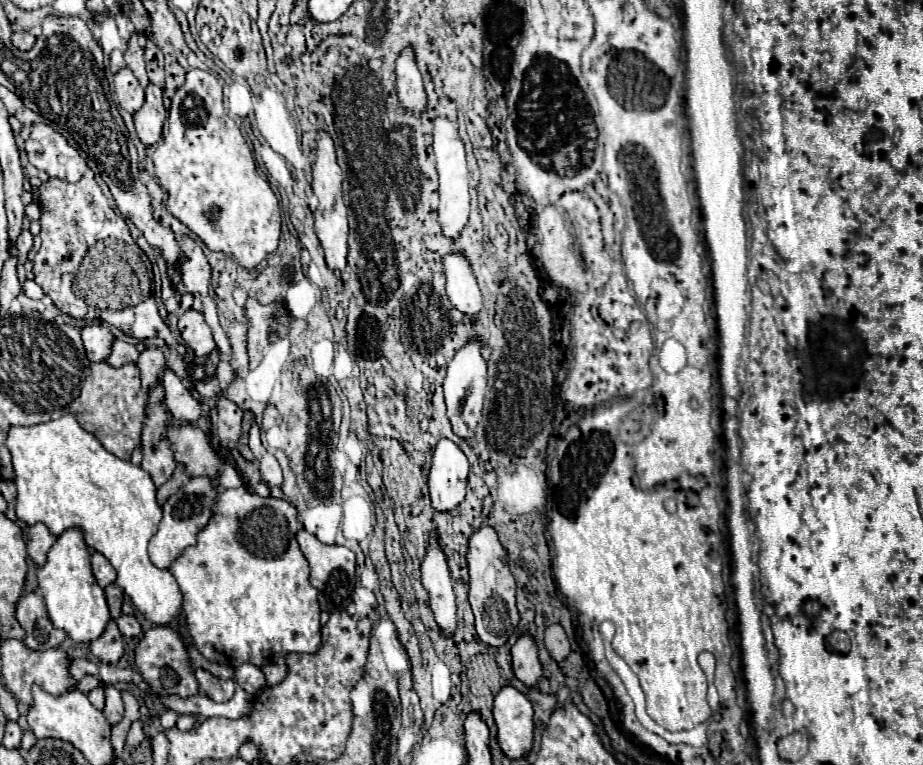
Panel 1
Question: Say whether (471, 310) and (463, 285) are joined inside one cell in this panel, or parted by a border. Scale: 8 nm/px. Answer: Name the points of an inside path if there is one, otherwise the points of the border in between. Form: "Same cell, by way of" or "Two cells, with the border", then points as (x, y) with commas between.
Same cell, by way of (473, 308)

